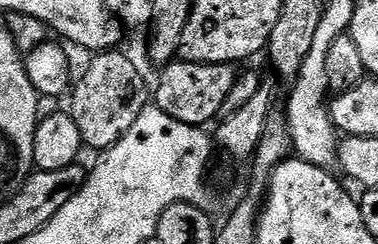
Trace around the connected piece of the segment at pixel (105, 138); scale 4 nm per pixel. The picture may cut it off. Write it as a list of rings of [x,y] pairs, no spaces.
[[[110,50],[94,55],[89,64],[89,69],[81,76],[81,81],[75,84],[72,89],[71,97],[73,101],[67,105],[67,111],[73,117],[75,126],[79,126],[82,145],[86,149],[97,148],[104,150],[112,147],[125,132],[131,129],[131,124],[135,122],[136,116],[143,107],[141,100],[141,76],[137,73],[137,68],[121,53],[121,50]]]

